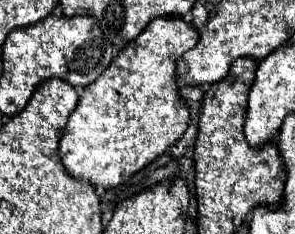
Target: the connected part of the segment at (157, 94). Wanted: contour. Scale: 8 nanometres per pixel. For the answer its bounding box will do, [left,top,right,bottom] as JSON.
[58,18,198,190]

